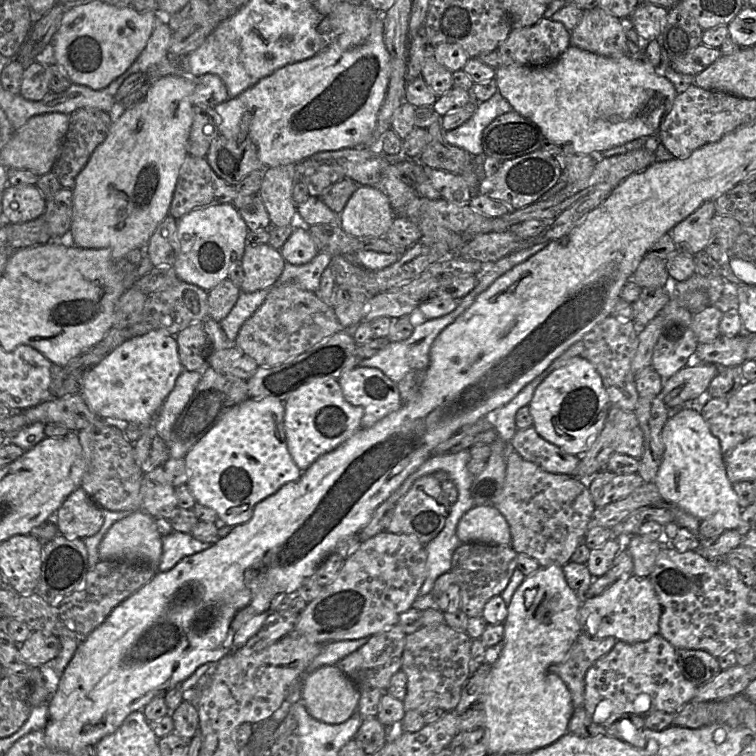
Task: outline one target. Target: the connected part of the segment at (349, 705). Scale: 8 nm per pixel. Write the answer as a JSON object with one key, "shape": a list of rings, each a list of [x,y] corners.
{"shape":[[[323,666],[304,680],[302,702],[310,715],[328,724],[341,724],[357,710],[358,687],[336,666]]]}

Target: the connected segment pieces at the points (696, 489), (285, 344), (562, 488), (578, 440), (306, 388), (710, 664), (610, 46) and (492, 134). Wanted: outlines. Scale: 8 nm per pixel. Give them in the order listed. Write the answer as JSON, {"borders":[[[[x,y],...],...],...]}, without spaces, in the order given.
{"borders":[[[[701,394],[690,406],[671,410],[662,430],[664,454],[655,485],[665,504],[676,505],[699,520],[721,513],[724,528],[736,530],[740,524],[742,508],[733,484],[727,477],[720,442],[711,433],[700,413],[710,398],[706,394]]],[[[284,283],[270,288],[263,304],[242,325],[235,346],[258,366],[276,366],[308,351],[341,329],[333,308],[316,293]]],[[[512,447],[506,456],[504,485],[493,505],[509,524],[510,546],[516,553],[537,560],[540,567],[562,567],[571,561],[576,547],[584,543],[588,532],[587,524],[596,508],[587,487],[587,480],[550,473],[525,460]]],[[[575,356],[551,372],[535,389],[529,403],[532,426],[545,440],[569,454],[581,456],[602,430],[610,409],[610,401],[602,378],[594,365]]],[[[323,378],[303,384],[283,403],[283,427],[287,448],[302,472],[317,458],[334,450],[362,427],[363,408],[353,406],[344,398],[338,380],[334,378]]],[[[677,648],[675,653],[683,676],[696,686],[709,682],[722,671],[717,658],[707,651]]],[[[601,7],[585,10],[571,32],[571,46],[610,58],[630,55],[623,23]]],[[[515,110],[496,117],[483,131],[483,155],[505,161],[541,148],[545,139],[540,127]]]]}

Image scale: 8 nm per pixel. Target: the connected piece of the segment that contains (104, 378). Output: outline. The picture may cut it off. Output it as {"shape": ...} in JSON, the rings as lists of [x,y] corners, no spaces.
{"shape":[[[150,331],[125,341],[86,374],[81,394],[97,416],[143,426],[141,437],[132,444],[135,461],[144,473],[145,468],[150,468],[148,457],[156,433],[154,420],[183,370],[176,337],[165,331]]]}

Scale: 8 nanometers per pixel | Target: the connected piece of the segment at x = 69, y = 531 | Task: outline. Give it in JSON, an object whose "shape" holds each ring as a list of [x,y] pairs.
{"shape":[[[78,488],[65,499],[52,520],[59,534],[71,539],[84,539],[101,529],[103,510],[82,488]]]}

